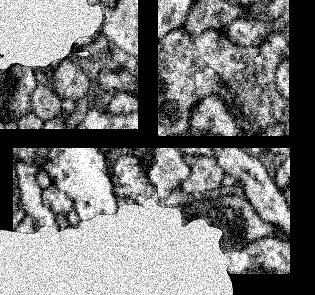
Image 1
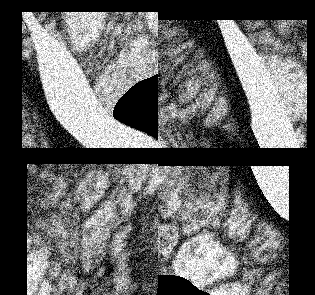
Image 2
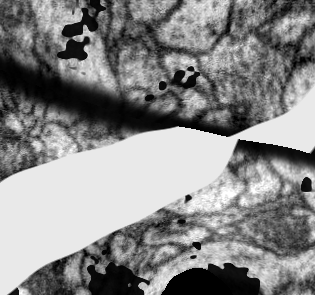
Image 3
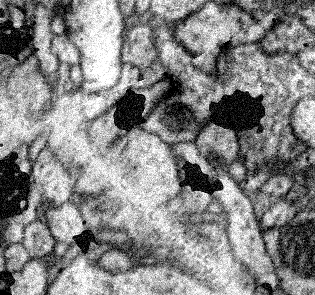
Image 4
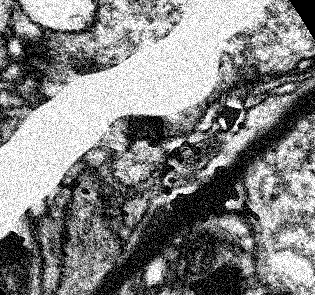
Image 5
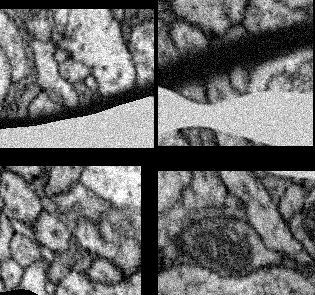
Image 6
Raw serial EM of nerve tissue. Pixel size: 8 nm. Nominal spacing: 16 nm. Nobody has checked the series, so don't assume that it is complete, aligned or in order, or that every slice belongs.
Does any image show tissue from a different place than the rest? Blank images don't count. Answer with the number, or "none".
5

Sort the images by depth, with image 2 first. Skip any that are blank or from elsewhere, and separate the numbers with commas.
2, 3, 6, 1, 4

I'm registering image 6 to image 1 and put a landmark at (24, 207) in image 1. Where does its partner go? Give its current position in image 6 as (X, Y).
(40, 82)

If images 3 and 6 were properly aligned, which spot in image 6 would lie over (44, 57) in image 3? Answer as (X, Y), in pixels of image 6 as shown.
(59, 42)

